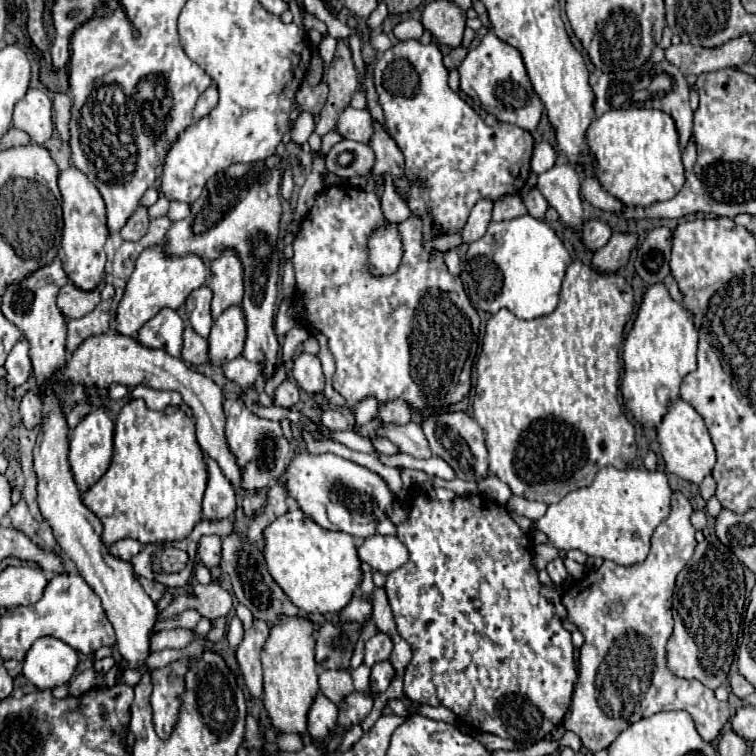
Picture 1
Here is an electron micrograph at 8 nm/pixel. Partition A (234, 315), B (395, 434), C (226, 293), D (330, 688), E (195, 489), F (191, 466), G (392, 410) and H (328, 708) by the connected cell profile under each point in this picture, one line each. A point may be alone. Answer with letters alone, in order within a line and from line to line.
A
B
C
D
E F
G
H

